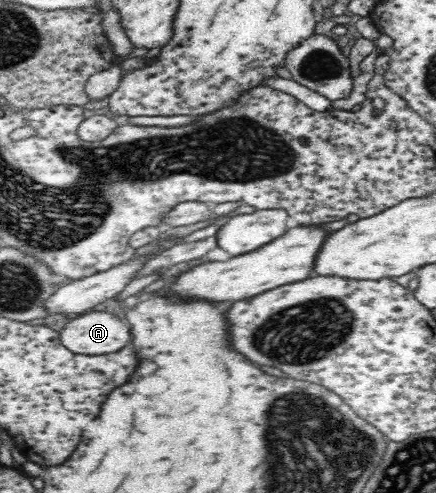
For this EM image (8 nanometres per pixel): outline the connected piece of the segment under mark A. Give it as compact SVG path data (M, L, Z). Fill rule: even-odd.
M94 311L87 314L82 313L69 320L59 332L59 340L72 353L99 356L117 352L129 345L131 335L129 323L119 319L118 314Z

